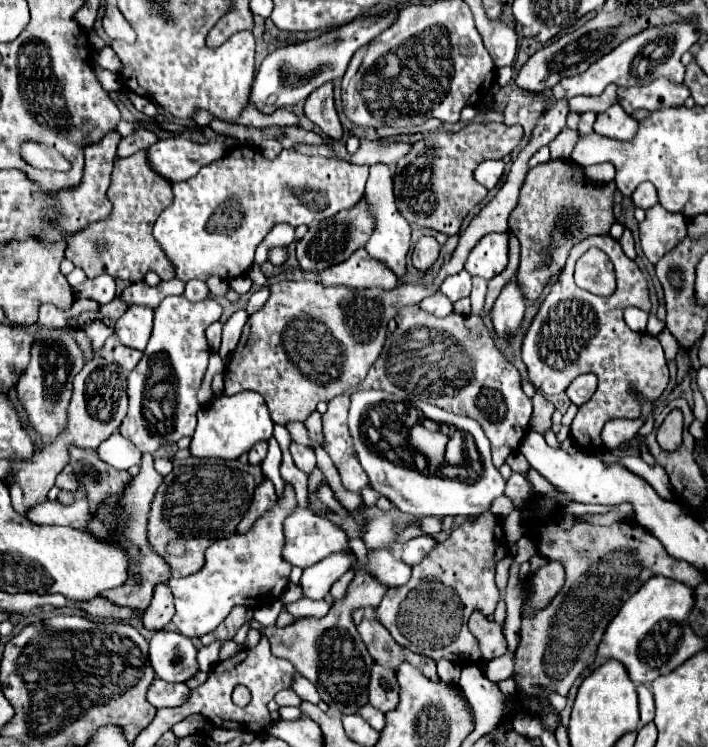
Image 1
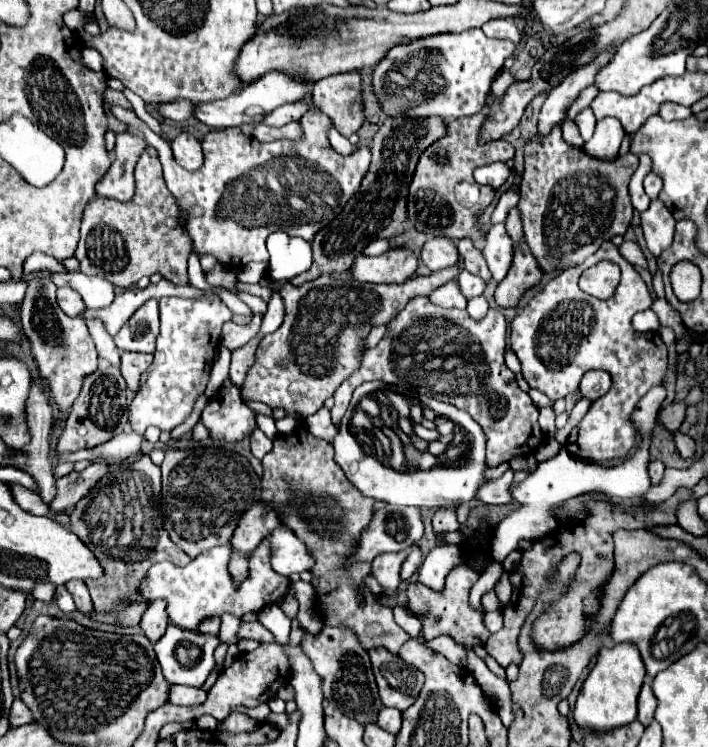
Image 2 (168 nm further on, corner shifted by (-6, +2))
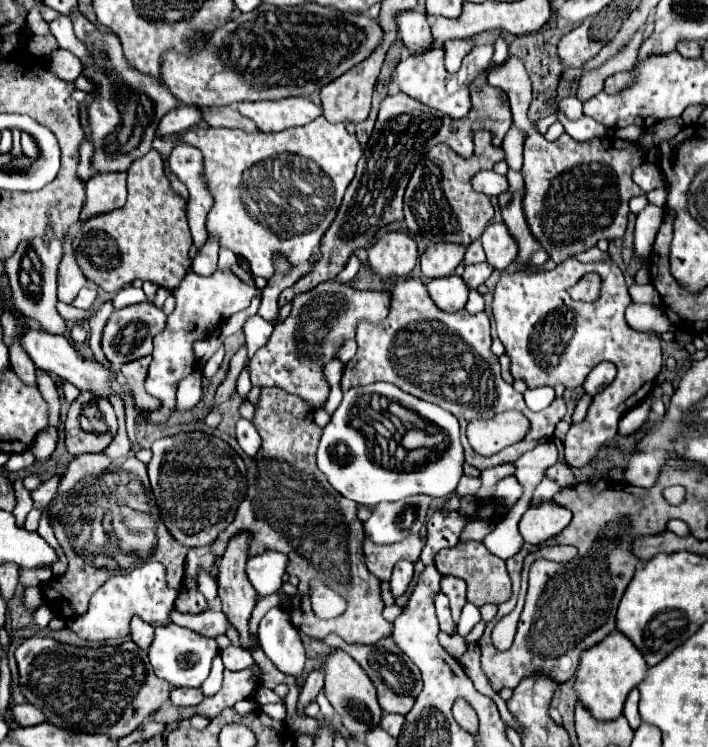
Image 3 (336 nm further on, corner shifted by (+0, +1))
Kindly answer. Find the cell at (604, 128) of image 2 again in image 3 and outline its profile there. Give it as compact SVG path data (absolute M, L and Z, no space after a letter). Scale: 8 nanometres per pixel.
M560 113L560 121L562 121L566 133L568 133L572 139L576 139L578 143L590 143L592 139L602 139L602 137L606 137L606 133L608 133L608 127L604 127L602 123L598 123L598 121L590 119L590 117L582 117L582 119L570 123L570 121L564 119L564 115Z

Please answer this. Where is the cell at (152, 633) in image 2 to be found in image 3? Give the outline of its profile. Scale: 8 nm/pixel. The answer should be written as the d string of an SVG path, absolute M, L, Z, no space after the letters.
M136 615L130 621L130 635L132 635L132 641L138 647L142 647L142 651L146 651L154 641L154 627Z

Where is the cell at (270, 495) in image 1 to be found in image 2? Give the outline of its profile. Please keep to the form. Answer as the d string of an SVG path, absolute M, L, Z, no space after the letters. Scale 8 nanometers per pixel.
M256 504L250 514L244 514L238 522L238 528L234 530L234 536L230 538L232 544L232 558L228 564L228 572L232 574L232 580L236 586L244 578L248 578L248 558L252 550L278 526L278 516L274 510L268 510L262 504Z

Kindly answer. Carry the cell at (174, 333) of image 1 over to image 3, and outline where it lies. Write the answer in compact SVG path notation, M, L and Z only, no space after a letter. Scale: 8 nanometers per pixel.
M192 271L184 277L184 283L174 289L176 297L176 309L166 317L166 327L154 337L154 353L152 353L152 363L148 367L148 375L144 381L146 391L160 399L160 407L156 411L150 411L146 415L146 421L150 425L164 425L168 417L174 411L176 405L176 389L178 383L188 377L192 371L196 371L198 359L194 355L194 343L200 339L210 337L210 325L220 325L224 323L232 313L244 311L252 297L256 295L256 285L252 279L240 279L238 275L230 271L216 271L210 277L194 275Z

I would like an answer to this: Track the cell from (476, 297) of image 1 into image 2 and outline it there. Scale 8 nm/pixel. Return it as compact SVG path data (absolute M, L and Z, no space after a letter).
M470 238L458 240L456 246L460 250L460 256L462 256L462 262L464 262L466 270L472 272L472 274L476 274L476 276L480 276L480 278L484 278L488 282L492 276L490 276L490 270L486 266L486 262L484 262L480 246L476 246Z

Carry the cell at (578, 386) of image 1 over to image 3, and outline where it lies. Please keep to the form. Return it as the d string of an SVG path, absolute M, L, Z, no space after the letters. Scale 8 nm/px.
M604 361L604 363L600 363L600 365L596 365L592 371L590 371L590 375L586 377L586 381L584 381L584 391L588 393L588 395L596 395L600 389L604 389L606 385L610 385L612 381L614 381L614 377L616 377L616 367L612 365L612 363L608 363L608 361Z

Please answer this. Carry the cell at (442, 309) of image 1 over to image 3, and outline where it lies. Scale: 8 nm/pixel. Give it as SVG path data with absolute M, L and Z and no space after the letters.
M458 275L442 277L442 279L432 279L426 285L432 301L436 303L438 309L442 311L458 311L464 309L466 299L468 299L468 289L464 287L462 279Z

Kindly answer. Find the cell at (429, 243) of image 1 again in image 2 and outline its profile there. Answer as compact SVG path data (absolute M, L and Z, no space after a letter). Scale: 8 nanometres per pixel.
M440 236L440 238L430 238L424 244L422 260L432 272L436 272L436 270L444 270L460 262L460 254L456 250L456 244L450 238Z

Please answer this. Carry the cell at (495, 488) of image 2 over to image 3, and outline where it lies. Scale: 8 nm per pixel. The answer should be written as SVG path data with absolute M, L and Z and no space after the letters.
M466 475L462 476L462 481L458 483L458 495L464 497L464 495L476 495L476 491L480 489L481 480L480 478L468 477Z

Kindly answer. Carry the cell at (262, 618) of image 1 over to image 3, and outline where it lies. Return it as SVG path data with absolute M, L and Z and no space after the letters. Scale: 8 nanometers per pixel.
M274 607L262 617L258 641L266 657L278 667L278 671L292 675L300 685L306 661L304 645L300 641L298 629L290 623L290 615L282 607Z

